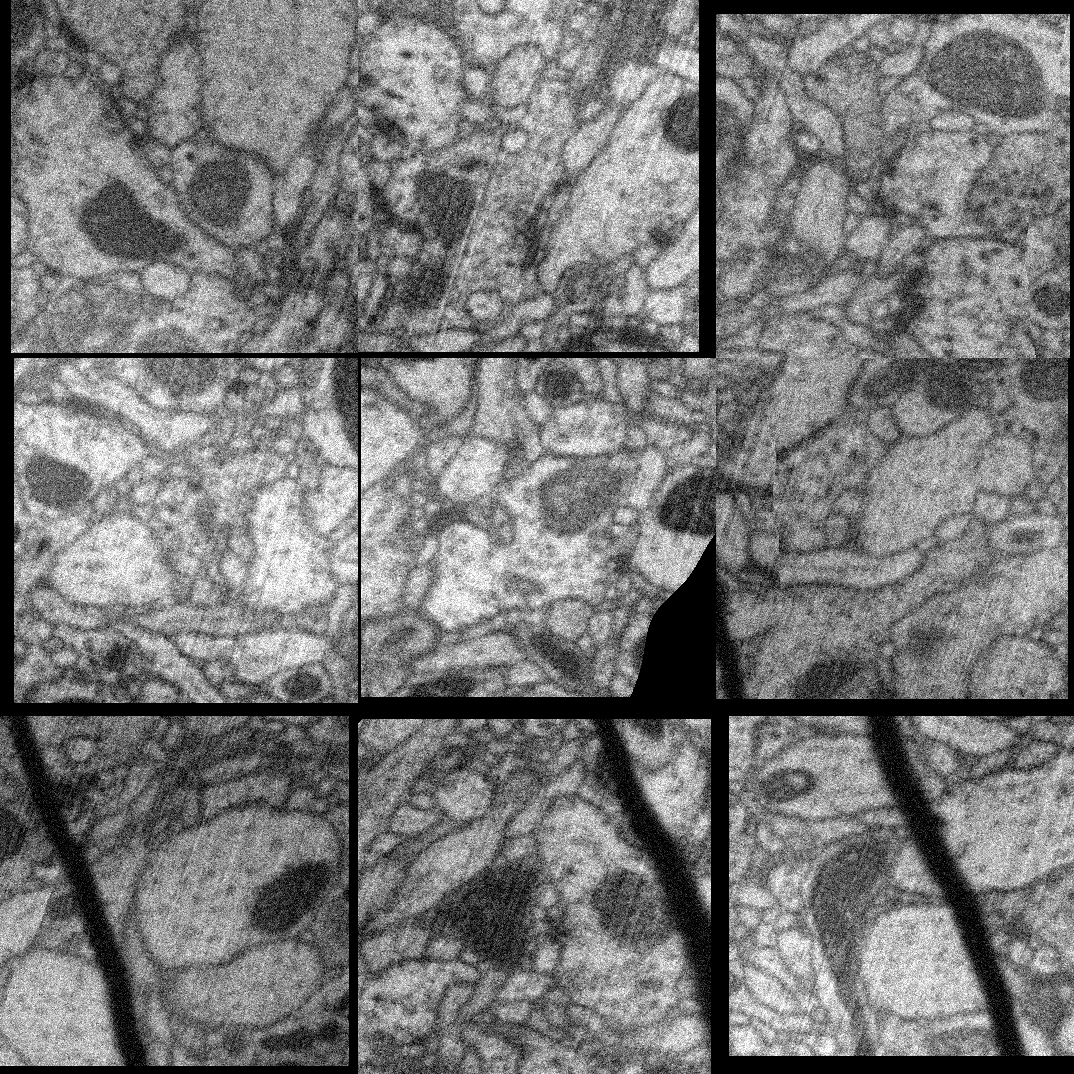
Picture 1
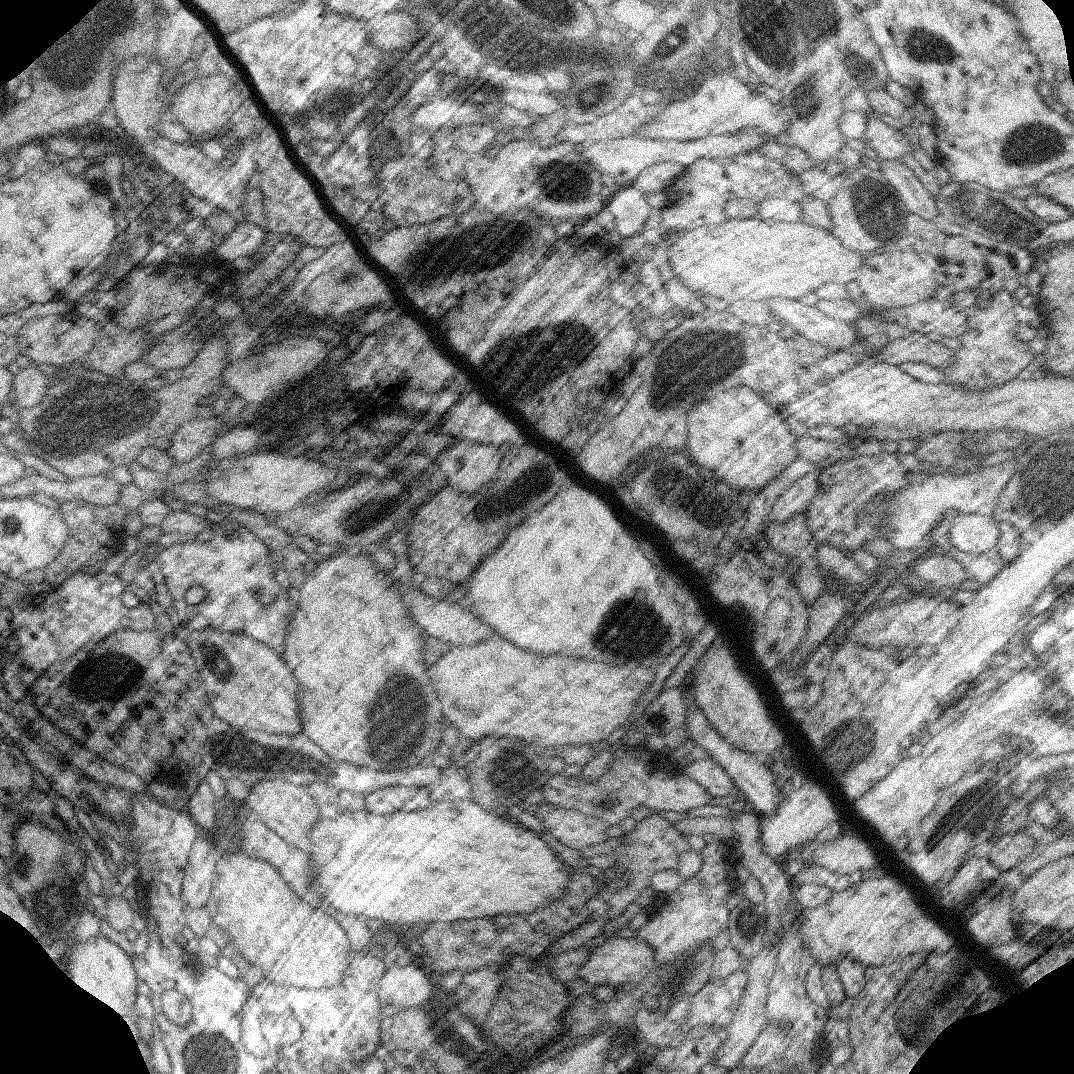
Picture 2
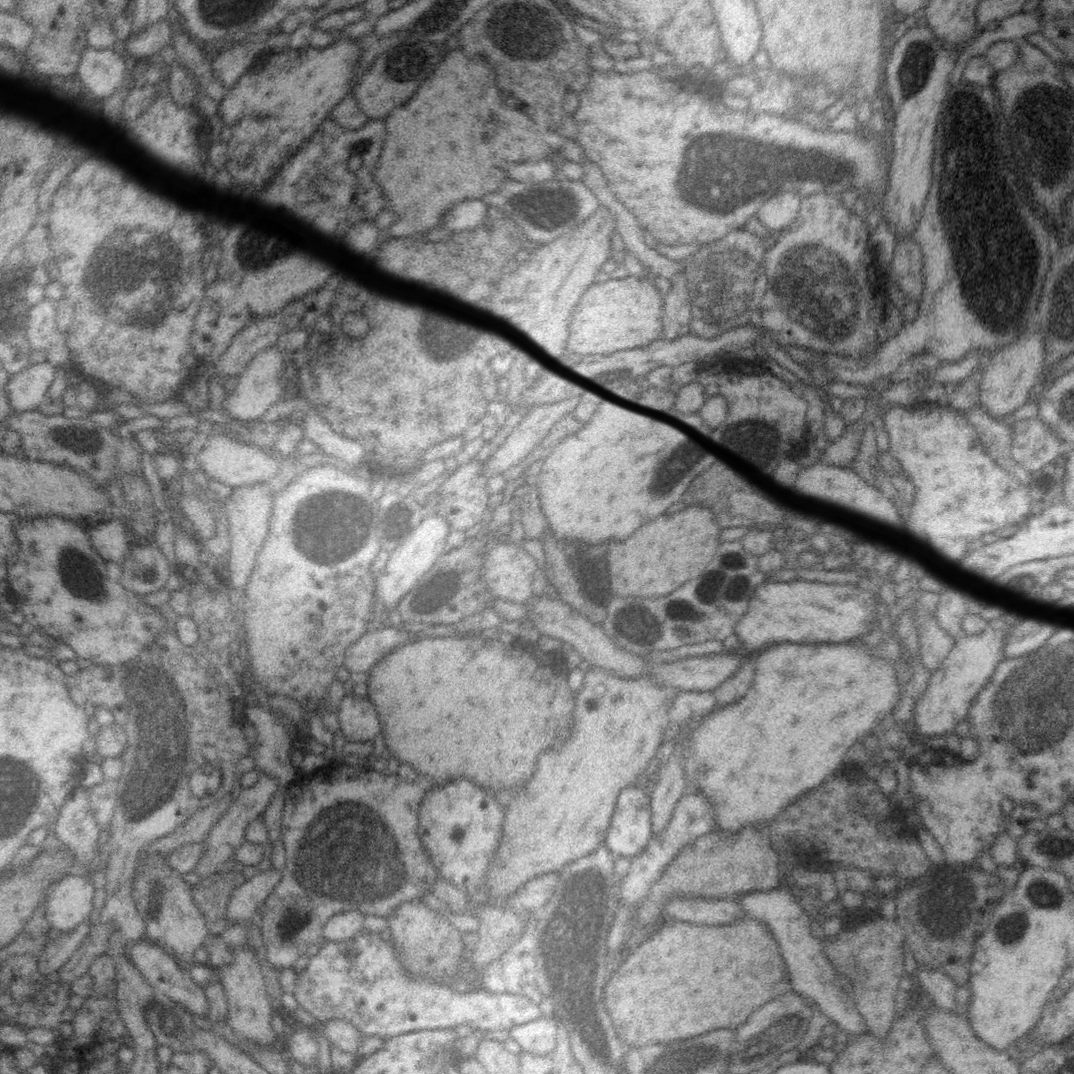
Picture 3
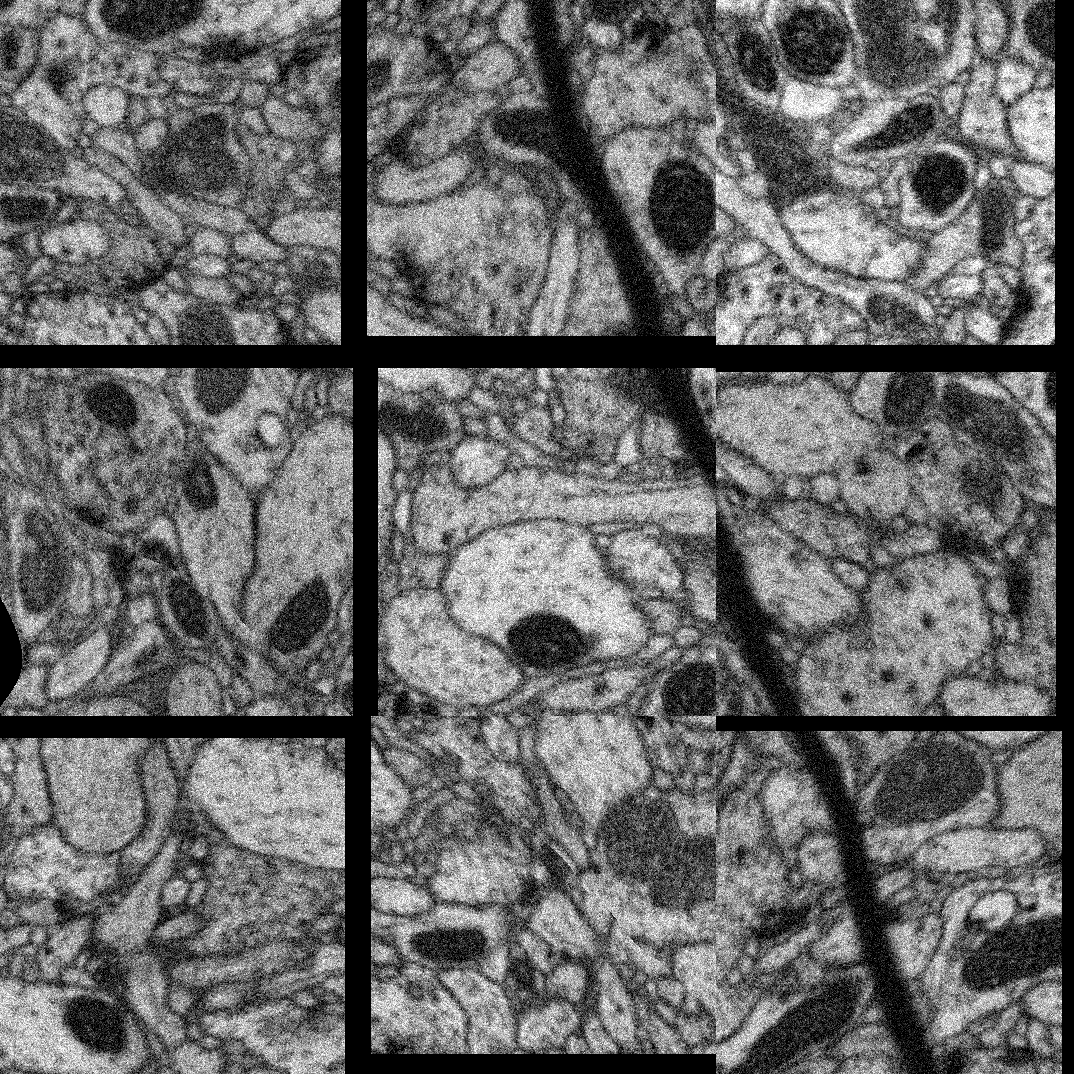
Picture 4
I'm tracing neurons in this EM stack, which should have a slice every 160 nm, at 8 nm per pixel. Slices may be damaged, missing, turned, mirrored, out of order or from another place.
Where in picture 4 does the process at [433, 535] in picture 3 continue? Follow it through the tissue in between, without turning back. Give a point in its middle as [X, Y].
[375, 322]

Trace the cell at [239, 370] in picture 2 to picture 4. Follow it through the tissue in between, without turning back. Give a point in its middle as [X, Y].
[396, 184]

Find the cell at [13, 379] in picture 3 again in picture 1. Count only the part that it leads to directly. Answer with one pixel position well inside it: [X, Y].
[524, 986]

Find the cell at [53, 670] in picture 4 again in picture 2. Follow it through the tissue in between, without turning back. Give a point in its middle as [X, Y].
[199, 872]

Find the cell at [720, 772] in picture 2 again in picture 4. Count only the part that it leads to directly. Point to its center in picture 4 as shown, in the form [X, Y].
[500, 738]

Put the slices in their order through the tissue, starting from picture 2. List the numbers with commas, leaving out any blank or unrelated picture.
2, 4, 1, 3

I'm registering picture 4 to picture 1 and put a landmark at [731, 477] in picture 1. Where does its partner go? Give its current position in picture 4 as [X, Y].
[804, 217]

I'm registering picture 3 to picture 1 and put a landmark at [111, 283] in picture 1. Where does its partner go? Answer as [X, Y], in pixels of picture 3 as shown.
[738, 234]

